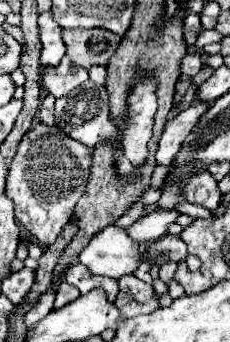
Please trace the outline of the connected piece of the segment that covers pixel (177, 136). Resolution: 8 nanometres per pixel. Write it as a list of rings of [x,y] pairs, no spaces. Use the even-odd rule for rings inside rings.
[[[195,101],[189,109],[181,111],[175,119],[171,119],[165,125],[165,131],[161,135],[159,141],[159,151],[157,151],[157,165],[165,165],[169,167],[173,157],[177,155],[177,151],[181,149],[181,143],[185,141],[185,137],[193,131],[193,127],[199,123],[201,115],[209,109],[211,103],[205,101]]]

